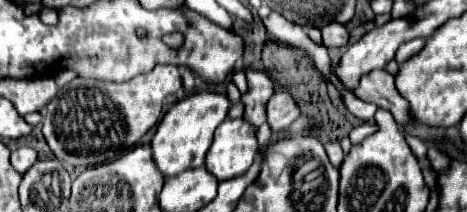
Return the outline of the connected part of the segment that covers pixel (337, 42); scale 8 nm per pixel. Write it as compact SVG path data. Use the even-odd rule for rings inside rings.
M329 22L325 26L321 26L321 34L323 34L323 44L327 48L339 48L339 46L345 46L347 40L349 40L349 32L343 24L337 24L337 22Z

